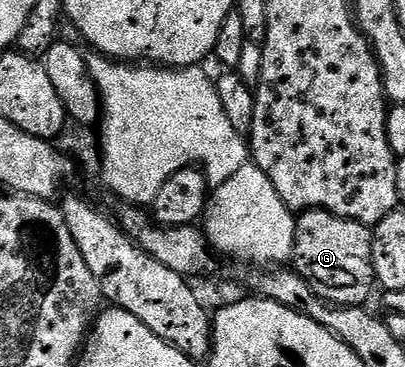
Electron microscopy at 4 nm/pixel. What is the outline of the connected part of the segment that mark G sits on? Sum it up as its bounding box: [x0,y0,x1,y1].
[294,211,377,307]

